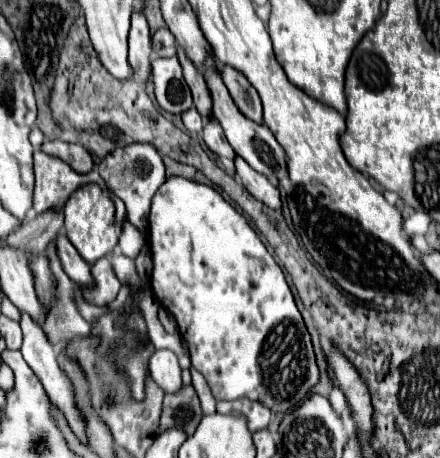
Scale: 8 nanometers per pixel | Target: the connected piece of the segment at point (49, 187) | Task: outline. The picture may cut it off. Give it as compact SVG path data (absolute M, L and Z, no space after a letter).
M42 150L34 152L34 174L36 174L36 188L34 188L34 210L44 212L52 206L62 206L68 196L82 184L97 183L113 199L116 208L116 223L122 227L125 216L125 204L108 190L98 171L93 170L86 176L74 172L68 164L60 158L50 156Z

